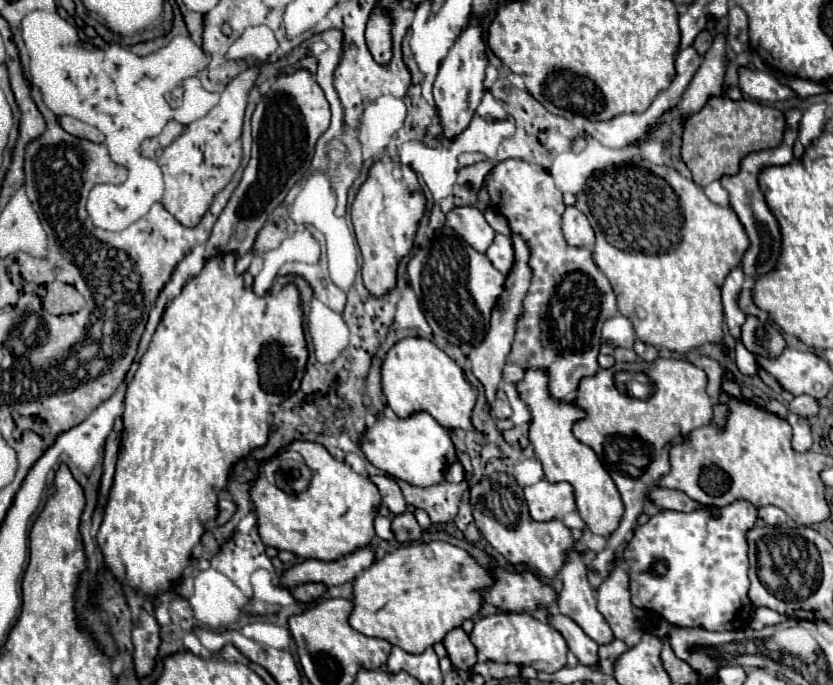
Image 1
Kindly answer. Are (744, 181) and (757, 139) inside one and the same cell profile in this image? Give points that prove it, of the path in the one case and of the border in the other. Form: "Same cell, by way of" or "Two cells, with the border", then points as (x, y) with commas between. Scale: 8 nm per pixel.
Two cells, with the border (720, 180), (723, 176), (737, 175), (740, 172), (743, 160), (750, 153), (773, 149), (782, 144), (786, 130), (785, 113)

